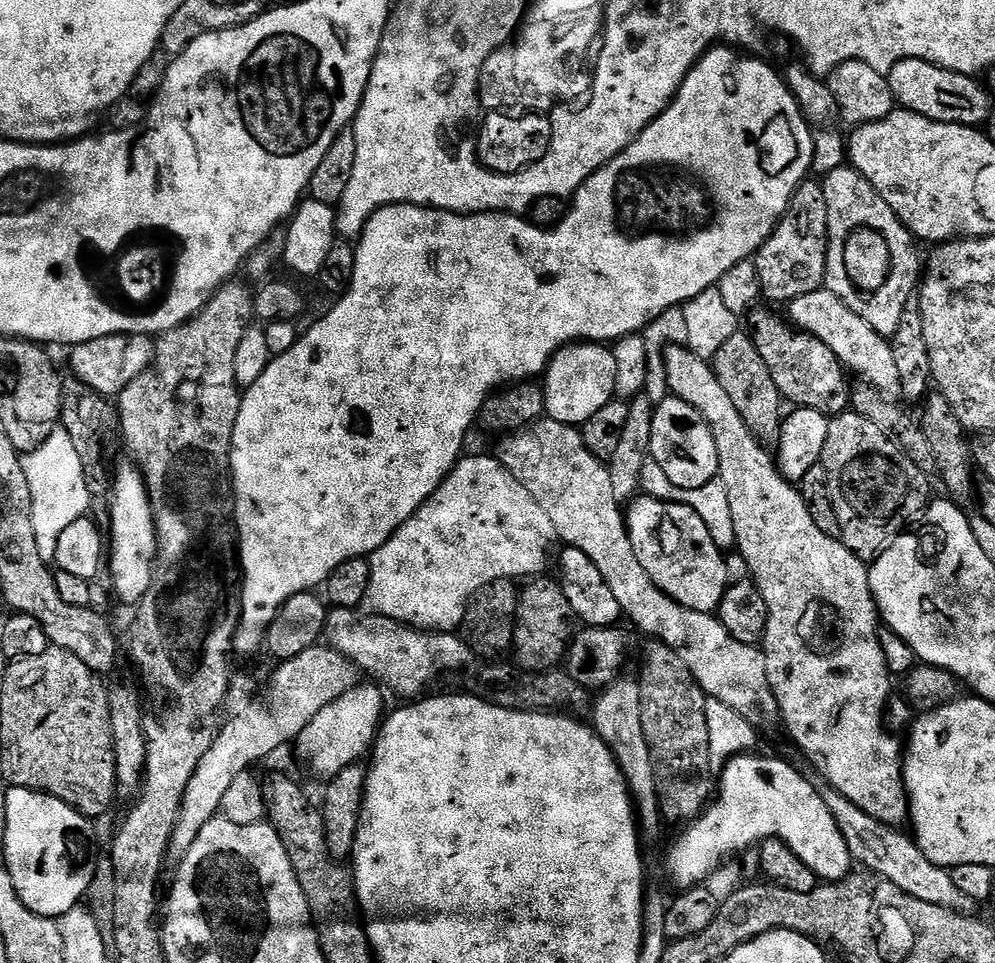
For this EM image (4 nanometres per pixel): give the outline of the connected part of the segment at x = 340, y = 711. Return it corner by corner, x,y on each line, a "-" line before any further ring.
357,683
355,688
318,710
298,738
298,745
304,751
309,766
323,778
334,777
346,770
346,766
363,761
369,755
385,712
381,689
375,683
367,683

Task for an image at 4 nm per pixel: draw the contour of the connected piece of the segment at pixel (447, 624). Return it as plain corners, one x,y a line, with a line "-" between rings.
461,455
455,466
452,467
451,474
441,482
438,491
378,551
372,553
370,557
370,586
368,587
368,599
366,601
366,608
369,613
397,620
400,624
407,624
408,621
412,620
408,627
417,630
452,632
463,625
464,611
468,608
468,601
478,590
482,590
482,586
486,586
495,580
512,580
517,578
516,576
532,578
543,573
540,571
543,570
544,563
548,560
548,536
553,535
552,523
550,518
546,518
546,510
542,510
542,506
538,506
538,502
534,502
530,490
526,490
526,486
522,486
518,482
518,478
514,478
514,474
507,472
495,455
468,455

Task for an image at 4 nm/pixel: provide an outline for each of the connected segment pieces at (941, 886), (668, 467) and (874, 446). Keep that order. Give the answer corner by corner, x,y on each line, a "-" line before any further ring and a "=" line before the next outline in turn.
813,779
812,785
818,794
818,798
822,798
822,802
826,802
826,810
830,810
830,814
834,816
834,822
842,834
853,861
857,865
861,864
864,867
861,869
867,870
871,875
881,876
884,880
894,882
894,886
898,886
898,890
902,890
902,894
910,894
910,898
918,898
918,902
930,902
930,906
942,906
946,910
954,910
958,914
966,914
967,916
971,916
977,911
978,906
974,902
974,898
967,897
966,894
962,894
962,890
958,890
958,886
954,886
951,871
947,868
934,866
934,862
930,862
930,858
926,858
922,854
911,835
903,836
897,827
883,824
880,820
870,818
868,814
858,810
858,806
854,806
854,802
850,802
850,798
846,798
838,790
834,790
834,786
827,784
824,779
=
669,395
655,405
652,414
652,437
650,438
651,459
662,470
674,486
694,490
706,486
706,482
717,479
718,450
714,446
712,431
694,406
682,402
677,396
=
851,410
829,419
829,434
826,435
825,448
821,452
819,463
822,465
828,481
828,493
832,496
834,514
838,514
840,527
839,539
843,540
859,560
871,562
905,531
904,528
916,515
929,507
929,473
918,470
910,458
901,452
892,441
866,418

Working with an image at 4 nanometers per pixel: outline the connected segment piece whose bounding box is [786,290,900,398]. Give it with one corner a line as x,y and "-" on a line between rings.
827,290
802,294
802,298
787,305
786,316
799,331
808,332
814,338
826,342
826,346
834,350
834,354
845,369
852,374
857,372
863,383
872,385
889,398
900,392
898,370
894,366
891,343
876,333
867,322
862,322
862,318
858,318
858,314
854,314
854,310
850,310
850,306
842,302
842,298

